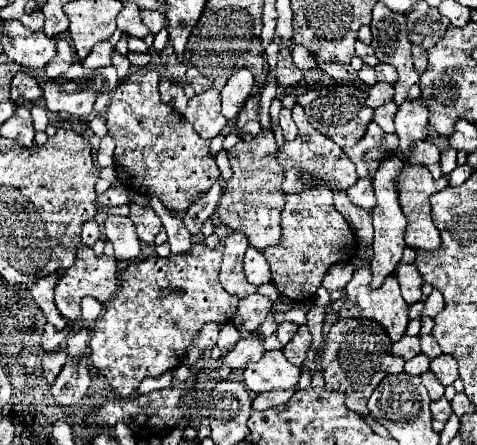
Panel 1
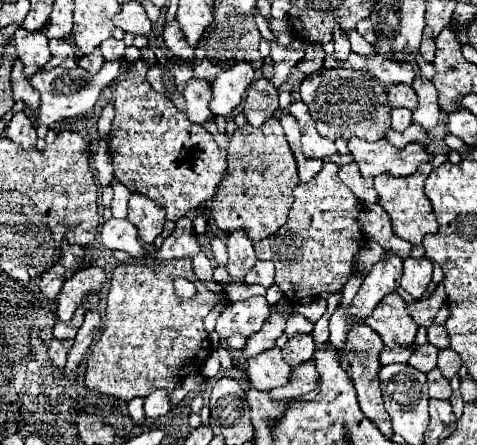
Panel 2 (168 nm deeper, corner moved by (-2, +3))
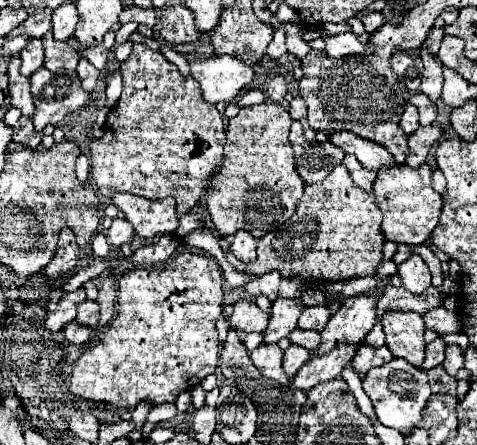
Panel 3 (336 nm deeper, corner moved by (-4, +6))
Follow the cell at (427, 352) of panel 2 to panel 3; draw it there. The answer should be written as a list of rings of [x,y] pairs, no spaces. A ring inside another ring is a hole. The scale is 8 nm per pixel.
[[[436,338],[436,340],[428,342],[426,344],[426,360],[422,364],[422,370],[430,370],[430,368],[442,364],[442,360],[444,360],[444,348],[446,348],[446,344],[444,344],[442,338]]]

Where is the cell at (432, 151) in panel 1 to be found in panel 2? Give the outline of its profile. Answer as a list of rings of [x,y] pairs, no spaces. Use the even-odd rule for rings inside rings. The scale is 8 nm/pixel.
[[[348,139],[348,149],[360,167],[362,177],[376,177],[378,173],[390,173],[394,177],[412,175],[420,163],[428,163],[432,155],[418,143],[410,143],[406,149],[396,149],[386,139],[368,143],[362,139]]]

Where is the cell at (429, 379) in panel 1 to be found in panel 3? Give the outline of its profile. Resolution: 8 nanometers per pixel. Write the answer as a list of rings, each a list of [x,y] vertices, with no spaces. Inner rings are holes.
[[[436,366],[426,372],[430,378],[430,386],[434,394],[450,394],[456,396],[456,378],[450,376],[442,366]]]

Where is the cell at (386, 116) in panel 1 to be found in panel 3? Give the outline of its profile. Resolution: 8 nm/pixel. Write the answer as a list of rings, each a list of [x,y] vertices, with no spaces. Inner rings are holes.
[[[408,104],[406,110],[404,110],[404,114],[402,114],[402,118],[400,118],[400,128],[402,128],[406,134],[412,134],[418,126],[420,126],[420,124],[418,124],[418,110],[416,110],[416,106]]]

